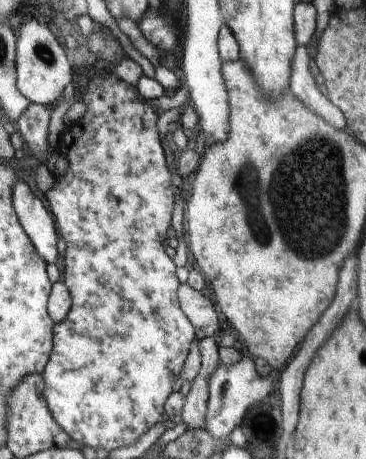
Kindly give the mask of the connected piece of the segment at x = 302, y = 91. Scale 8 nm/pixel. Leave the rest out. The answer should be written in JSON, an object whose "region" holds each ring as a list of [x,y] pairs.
{"region":[[[298,45],[291,63],[289,88],[293,97],[301,101],[311,113],[319,115],[323,121],[333,125],[335,129],[345,129],[347,122],[341,110],[324,96],[309,73],[309,52],[305,45]]]}

